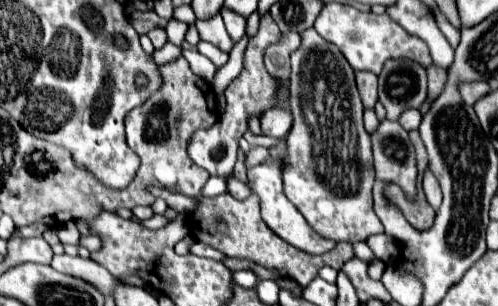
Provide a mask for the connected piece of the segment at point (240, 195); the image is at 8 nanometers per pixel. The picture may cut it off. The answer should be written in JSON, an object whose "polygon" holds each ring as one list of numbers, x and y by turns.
{"polygon":[[235,176,229,180,229,184,227,184,227,190,229,190,229,194,231,194,233,198,237,198,237,200,245,200,245,198,251,194,249,186,247,186,245,182,237,180]]}

